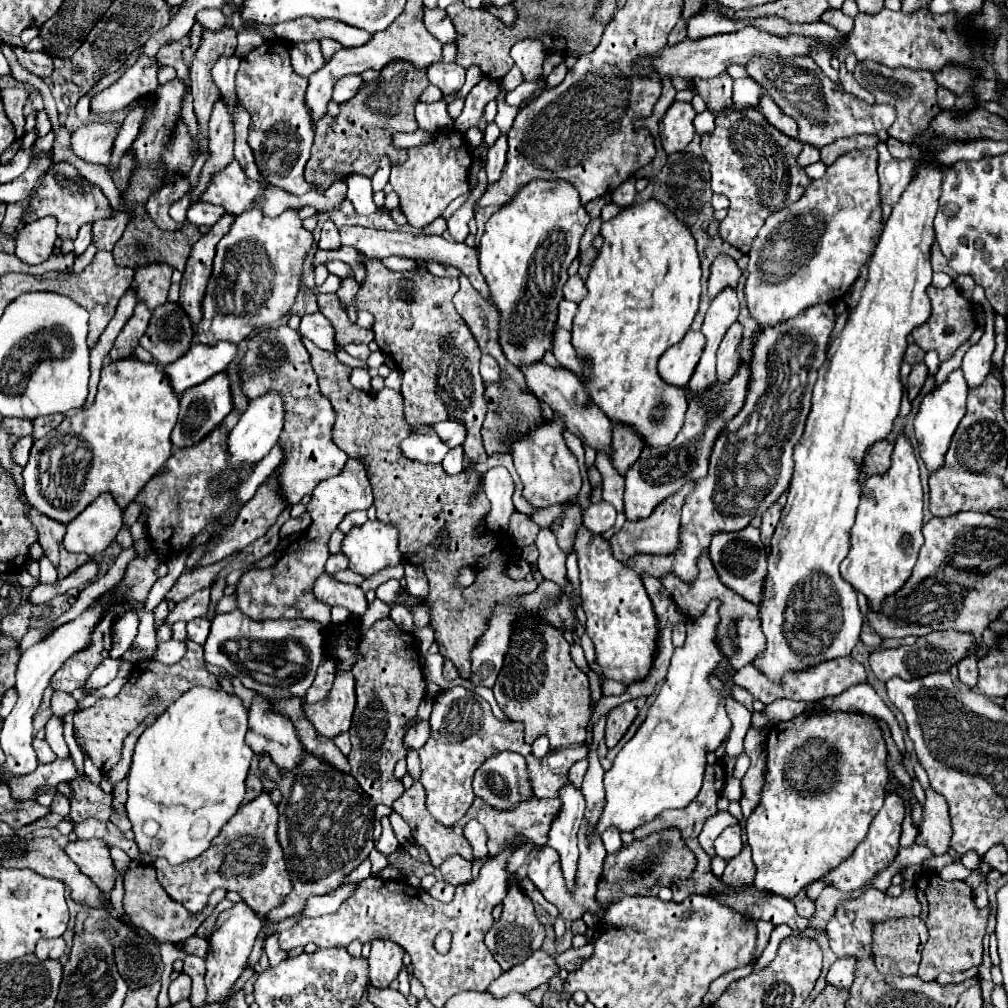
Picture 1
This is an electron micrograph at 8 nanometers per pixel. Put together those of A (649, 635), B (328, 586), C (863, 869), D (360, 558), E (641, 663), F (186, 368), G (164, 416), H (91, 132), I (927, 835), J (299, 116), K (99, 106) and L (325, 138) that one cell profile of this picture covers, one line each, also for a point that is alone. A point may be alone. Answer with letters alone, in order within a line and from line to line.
A E
B
C
D
F
G
H
I
J
K
L

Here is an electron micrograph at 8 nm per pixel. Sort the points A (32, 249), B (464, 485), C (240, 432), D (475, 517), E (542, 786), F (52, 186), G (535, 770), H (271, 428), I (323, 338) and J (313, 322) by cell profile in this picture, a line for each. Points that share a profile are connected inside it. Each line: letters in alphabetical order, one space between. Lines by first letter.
A
B D
C H
E G
F
I J

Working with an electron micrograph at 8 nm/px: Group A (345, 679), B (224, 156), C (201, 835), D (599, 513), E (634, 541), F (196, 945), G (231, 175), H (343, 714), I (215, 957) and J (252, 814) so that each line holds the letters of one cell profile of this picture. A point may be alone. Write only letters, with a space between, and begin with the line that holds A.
A H
B
C
D
E
F
G
I
J

